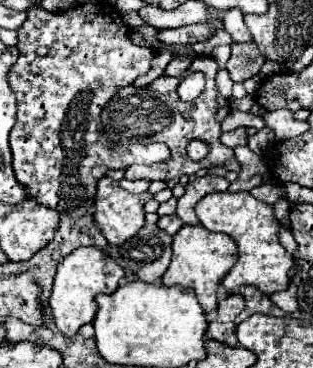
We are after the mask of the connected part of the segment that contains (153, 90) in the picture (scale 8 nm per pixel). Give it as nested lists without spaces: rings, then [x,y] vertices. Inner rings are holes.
[[[197,57],[191,67],[179,75],[179,77],[169,77],[169,75],[161,75],[159,79],[155,79],[151,85],[147,87],[123,87],[119,89],[111,101],[103,107],[103,113],[101,113],[101,121],[103,121],[103,127],[105,127],[105,135],[115,141],[115,143],[153,143],[153,141],[163,141],[169,151],[171,151],[171,157],[165,161],[165,163],[159,163],[155,167],[151,165],[131,165],[125,169],[125,177],[127,179],[147,179],[147,181],[169,181],[173,177],[181,177],[181,175],[193,175],[201,169],[209,169],[209,167],[215,167],[215,165],[223,165],[227,159],[233,157],[233,149],[229,147],[223,147],[223,143],[219,143],[219,135],[221,135],[221,121],[225,119],[225,115],[231,111],[229,109],[229,101],[225,97],[221,97],[217,93],[217,87],[215,87],[215,75],[217,75],[217,69],[219,65],[215,63],[213,57]],[[201,69],[205,75],[207,75],[207,85],[203,89],[203,93],[191,101],[191,103],[185,103],[179,99],[176,90],[181,83],[183,77],[187,77],[189,73]],[[191,139],[203,139],[211,145],[209,149],[209,155],[201,161],[191,161],[187,157],[187,143]]]

